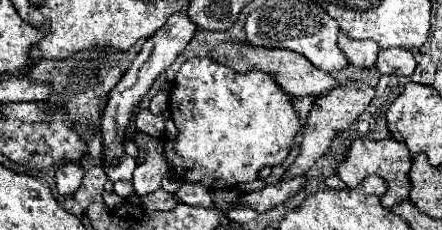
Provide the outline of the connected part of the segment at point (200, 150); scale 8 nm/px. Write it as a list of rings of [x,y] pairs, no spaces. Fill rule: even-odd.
[[[192,57],[182,63],[172,83],[168,107],[178,129],[176,143],[164,143],[172,175],[182,181],[204,183],[208,189],[254,181],[260,169],[274,167],[288,157],[292,141],[300,131],[300,117],[294,109],[294,101],[286,91],[278,87],[276,77],[260,69],[236,73],[232,67],[212,57]]]

